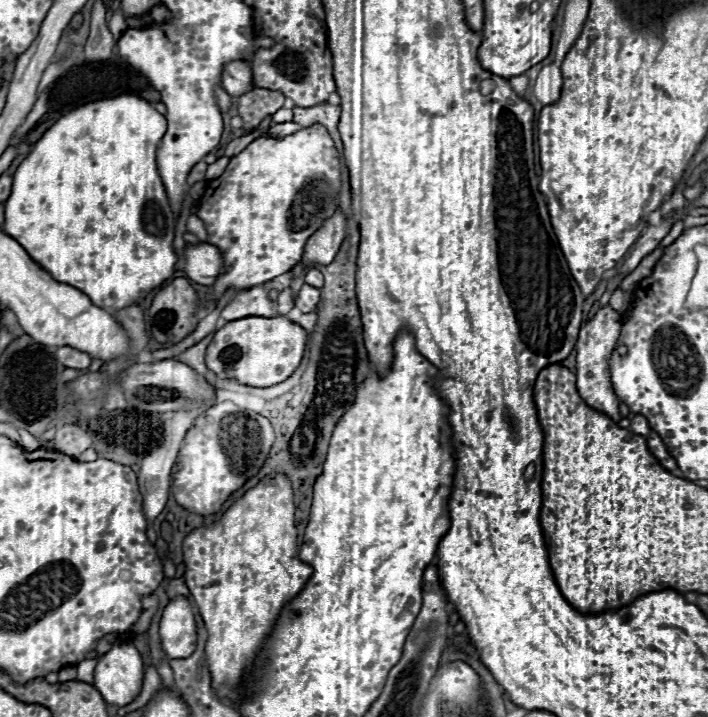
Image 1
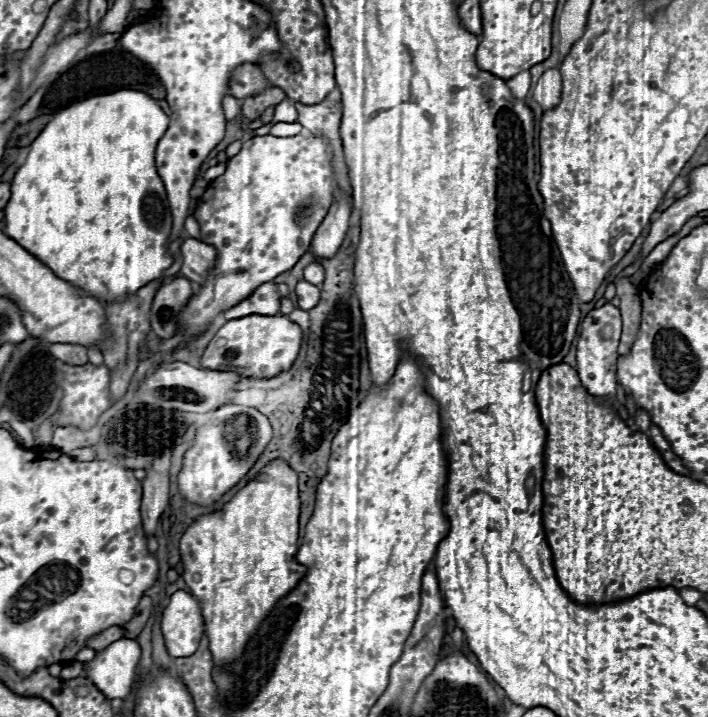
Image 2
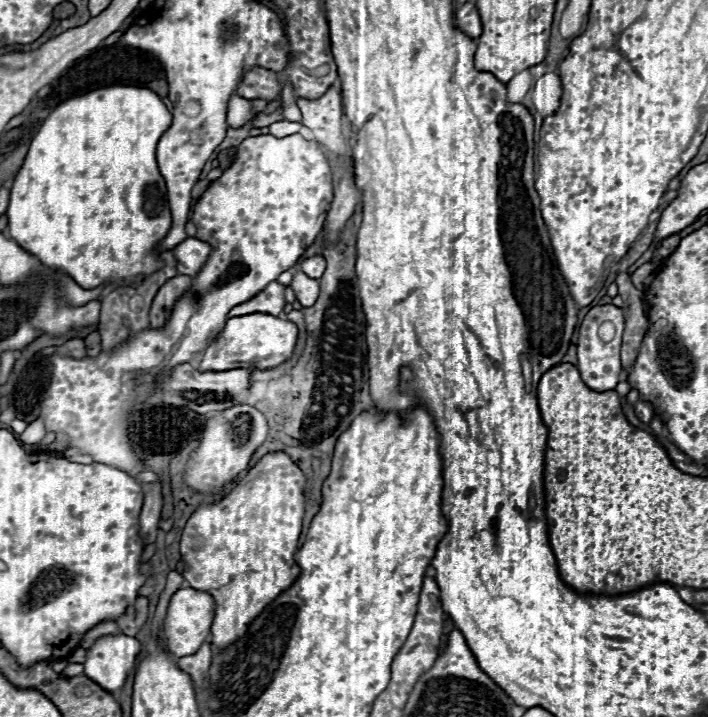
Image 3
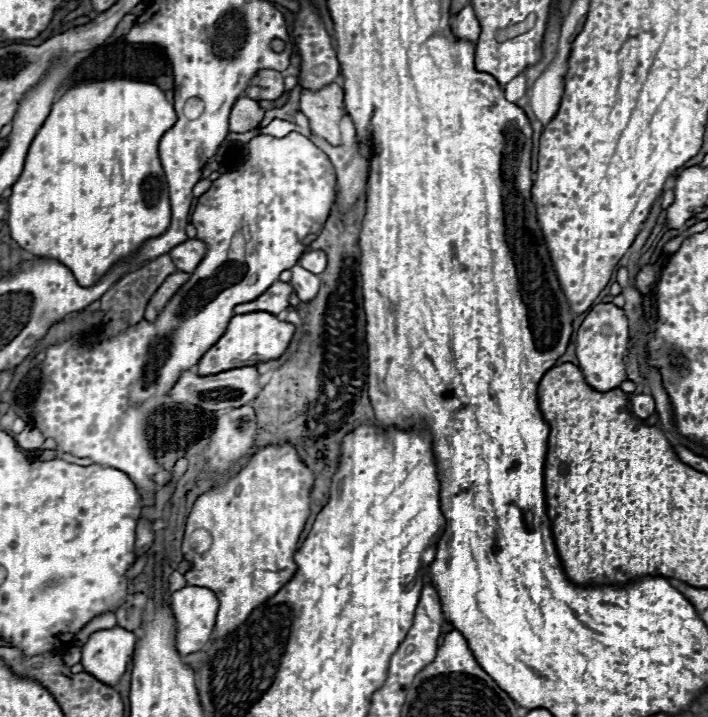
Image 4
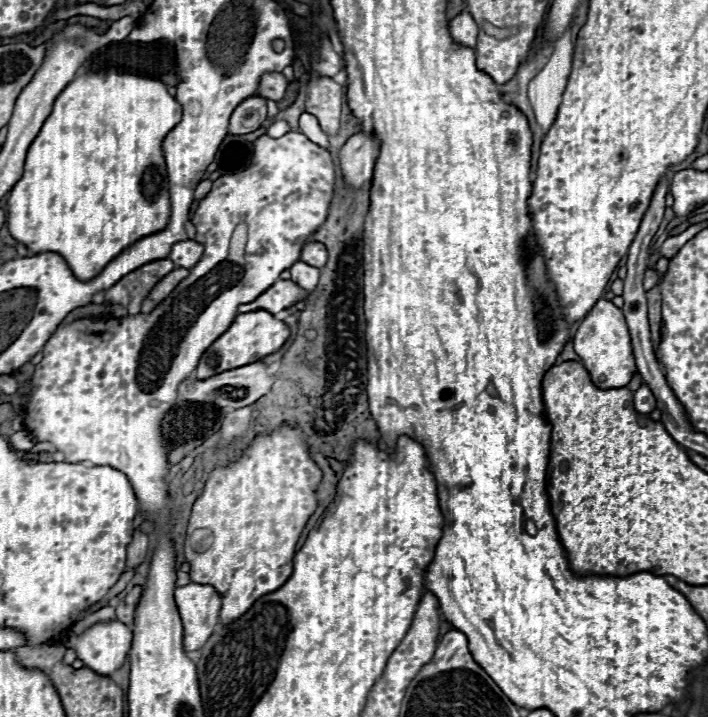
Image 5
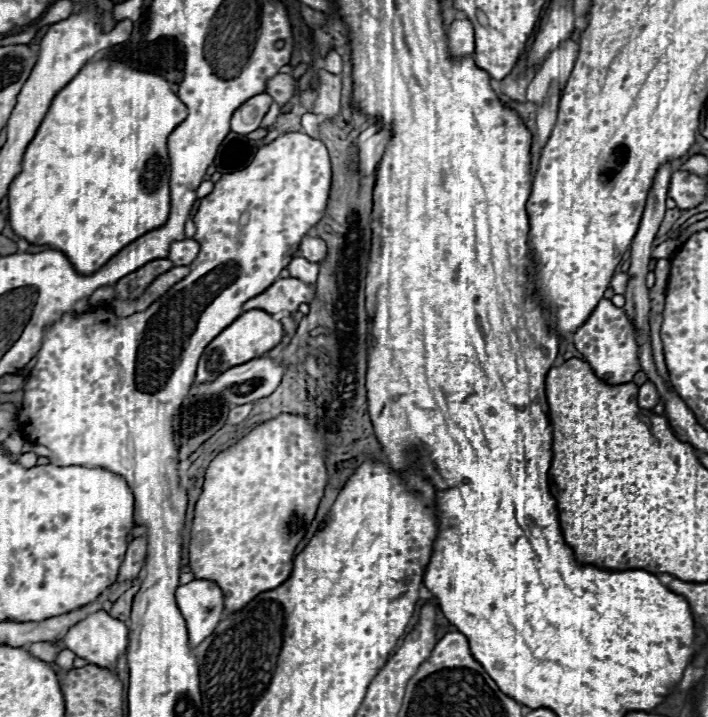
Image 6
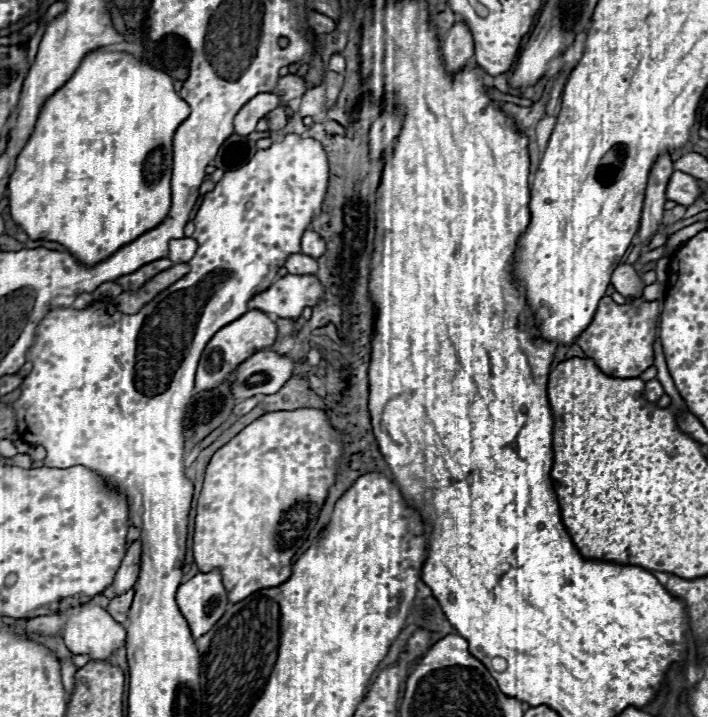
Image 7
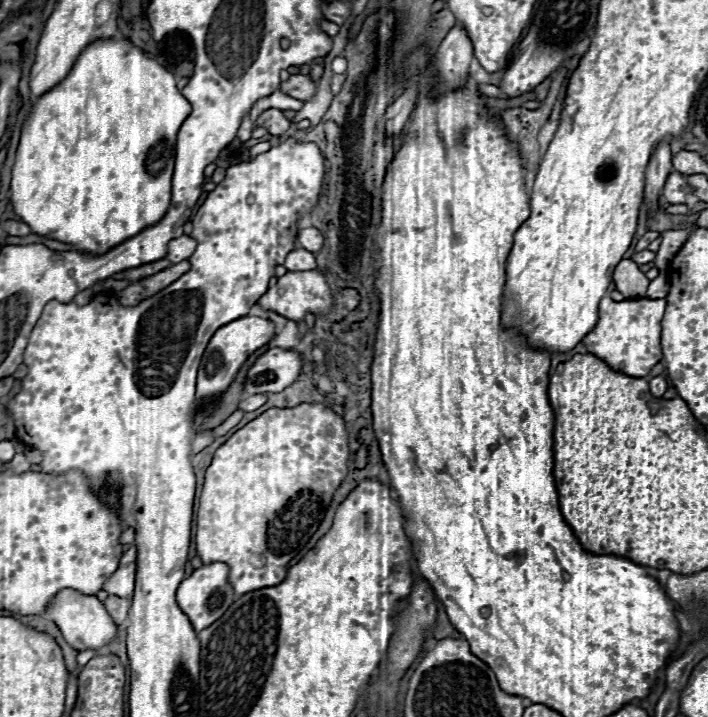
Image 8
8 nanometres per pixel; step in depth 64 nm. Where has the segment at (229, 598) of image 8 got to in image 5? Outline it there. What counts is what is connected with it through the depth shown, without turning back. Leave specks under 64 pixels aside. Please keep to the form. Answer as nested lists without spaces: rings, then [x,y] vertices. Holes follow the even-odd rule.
[[[186,584],[176,588],[174,600],[184,626],[184,650],[200,650],[218,624],[220,594],[206,584]]]

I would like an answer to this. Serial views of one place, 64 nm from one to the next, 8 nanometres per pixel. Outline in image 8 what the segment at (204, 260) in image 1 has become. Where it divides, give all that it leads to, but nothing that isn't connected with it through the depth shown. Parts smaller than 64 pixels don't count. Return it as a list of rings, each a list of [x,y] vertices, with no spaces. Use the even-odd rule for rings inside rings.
[[[180,236],[180,238],[174,238],[170,244],[168,244],[168,260],[172,262],[172,264],[176,264],[176,262],[182,262],[182,260],[188,260],[192,254],[194,254],[194,250],[196,250],[196,246],[198,246],[198,242],[194,240],[194,238],[190,238],[190,236]]]

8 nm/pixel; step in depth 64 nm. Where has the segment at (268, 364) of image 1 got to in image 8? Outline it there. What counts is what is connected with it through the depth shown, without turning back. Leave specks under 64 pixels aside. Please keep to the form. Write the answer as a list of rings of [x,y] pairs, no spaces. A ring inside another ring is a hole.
[[[242,316],[222,328],[216,330],[216,334],[212,336],[200,368],[198,368],[198,384],[196,384],[196,396],[198,398],[208,398],[214,394],[222,394],[226,392],[226,388],[232,382],[232,376],[240,370],[240,366],[248,360],[248,356],[252,352],[256,352],[258,348],[266,346],[270,340],[274,338],[274,324],[266,318],[260,316]]]

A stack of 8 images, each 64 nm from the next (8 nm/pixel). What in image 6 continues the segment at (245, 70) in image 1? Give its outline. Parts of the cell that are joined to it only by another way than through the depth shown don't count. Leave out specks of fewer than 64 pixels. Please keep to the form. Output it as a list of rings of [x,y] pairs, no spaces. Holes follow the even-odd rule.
[[[276,74],[272,80],[266,82],[266,92],[274,98],[274,102],[282,106],[292,98],[294,86],[296,86],[296,80],[290,74]]]

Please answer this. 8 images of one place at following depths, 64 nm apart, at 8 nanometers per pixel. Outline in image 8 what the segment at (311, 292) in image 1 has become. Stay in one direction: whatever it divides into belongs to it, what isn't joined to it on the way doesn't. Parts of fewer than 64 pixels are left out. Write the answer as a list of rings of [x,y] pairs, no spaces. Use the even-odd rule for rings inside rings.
[[[296,248],[292,250],[288,256],[286,256],[286,262],[284,266],[290,270],[290,272],[304,272],[304,270],[316,270],[316,260],[314,260],[314,254],[304,250],[304,248]]]

